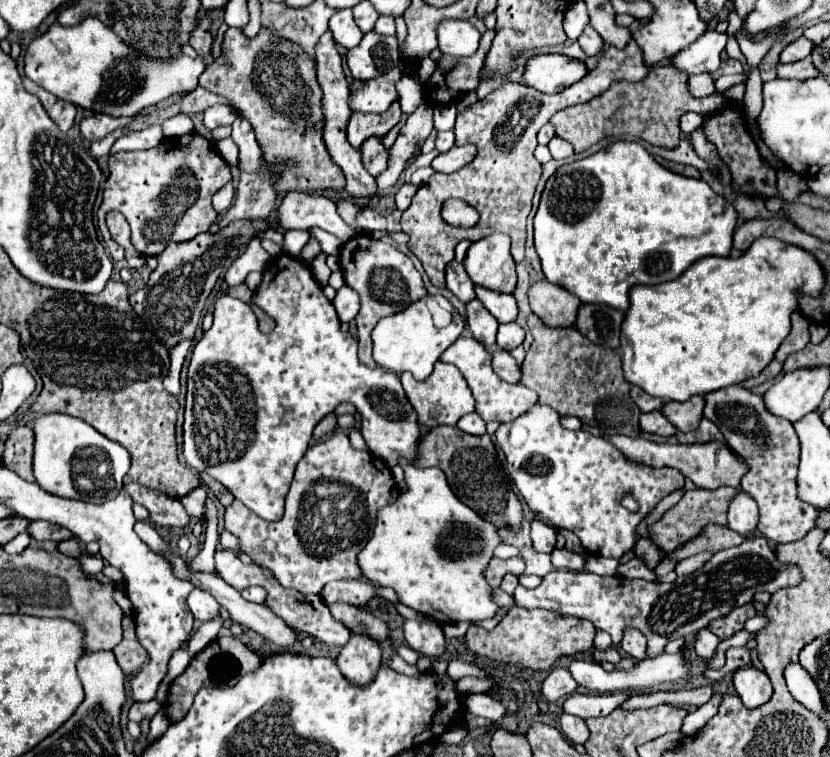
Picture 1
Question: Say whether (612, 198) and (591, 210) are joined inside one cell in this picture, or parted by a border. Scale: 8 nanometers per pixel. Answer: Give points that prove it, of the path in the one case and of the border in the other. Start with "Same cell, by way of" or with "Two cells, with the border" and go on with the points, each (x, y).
Same cell, by way of (602, 205)

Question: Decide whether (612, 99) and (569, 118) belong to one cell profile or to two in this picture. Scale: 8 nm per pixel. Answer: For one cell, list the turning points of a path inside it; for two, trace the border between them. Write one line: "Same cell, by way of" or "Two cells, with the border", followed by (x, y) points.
Same cell, by way of (594, 112)

